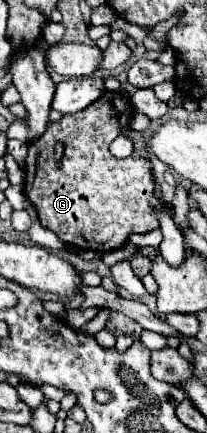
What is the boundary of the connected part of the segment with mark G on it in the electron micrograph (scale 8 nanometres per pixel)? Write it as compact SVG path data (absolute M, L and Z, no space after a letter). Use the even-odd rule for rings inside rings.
M106 90L96 102L92 102L88 108L84 108L82 112L76 112L76 114L68 114L68 116L62 116L62 120L58 120L58 122L50 122L48 124L48 128L46 128L46 132L40 136L40 138L36 138L36 140L32 140L30 144L28 144L28 156L26 156L26 168L24 168L24 172L26 172L26 182L24 182L24 192L26 192L26 196L28 196L28 200L36 206L36 210L38 210L38 216L40 216L40 224L44 226L44 228L48 228L48 230L52 230L64 244L70 244L72 248L76 248L76 250L92 250L92 252L98 252L98 254L106 254L106 252L112 252L112 250L116 250L116 248L122 248L122 246L126 246L128 244L128 236L130 234L146 234L146 232L152 232L152 230L156 230L156 228L160 228L160 222L158 222L158 218L156 218L156 214L152 214L152 212L156 212L156 208L158 206L162 206L164 208L164 212L166 214L170 214L170 210L168 210L168 206L160 200L160 198L156 198L154 196L154 180L152 180L152 162L150 162L150 154L148 154L148 148L146 148L146 138L144 138L144 134L142 132L136 132L136 130L132 130L130 128L130 120L132 120L132 116L134 116L134 108L132 108L132 104L130 104L130 98L124 94L124 92L110 92L110 90ZM116 136L126 136L126 138L132 138L132 142L134 142L134 152L132 152L132 156L128 156L126 160L116 160L110 152L108 152L108 146L110 146L110 142L116 138ZM56 142L64 142L64 156L62 156L62 160L56 160L56 156L54 156L54 152L56 152Z

